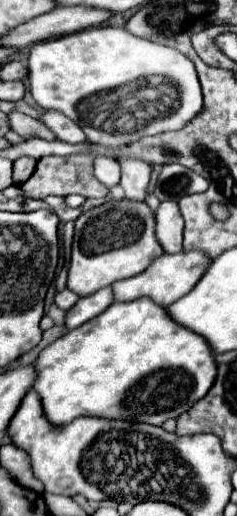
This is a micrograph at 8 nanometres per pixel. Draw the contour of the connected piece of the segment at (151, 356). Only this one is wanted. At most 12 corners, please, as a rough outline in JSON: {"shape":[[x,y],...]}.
{"shape":[[147,301],[47,345],[33,389],[77,417],[161,427],[217,375],[207,341]]}

